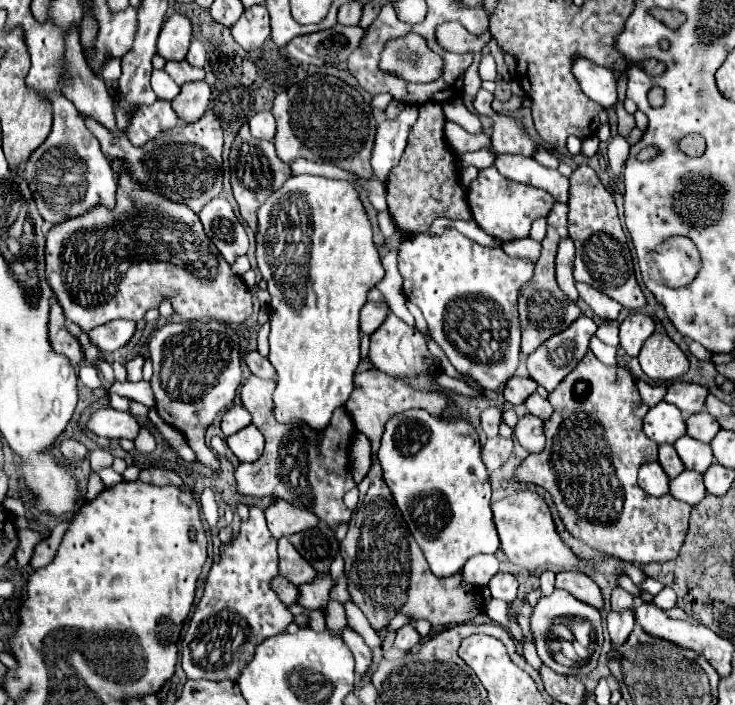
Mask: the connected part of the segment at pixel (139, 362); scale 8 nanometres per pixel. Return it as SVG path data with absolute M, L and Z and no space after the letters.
M136 355L136 357L132 357L132 359L126 363L130 381L140 381L140 379L142 379L142 365L144 365L144 357L142 357L142 355Z

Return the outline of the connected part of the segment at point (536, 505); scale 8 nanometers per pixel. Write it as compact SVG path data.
M518 491L502 501L492 503L492 513L500 535L500 547L504 549L508 559L514 561L516 565L526 569L540 569L540 567L568 567L580 563L580 559L576 559L574 553L558 537L548 505L540 495L532 491Z

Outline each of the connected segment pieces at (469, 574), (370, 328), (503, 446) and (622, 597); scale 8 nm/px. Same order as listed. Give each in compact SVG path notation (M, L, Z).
M486 553L474 555L472 561L462 567L462 581L472 587L484 587L498 571L498 565L500 563L494 555L486 555Z
M366 303L360 311L360 333L372 335L388 315L386 303Z
M502 435L490 437L484 445L484 451L482 451L482 459L484 459L488 471L498 469L508 459L510 451L512 451L512 439L510 437L502 437Z
M614 587L612 597L610 597L610 605L612 605L612 609L620 609L620 611L630 609L634 605L634 595L624 591L622 587Z

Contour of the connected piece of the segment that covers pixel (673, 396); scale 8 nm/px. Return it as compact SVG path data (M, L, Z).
M676 381L668 387L664 401L676 405L682 413L692 415L702 411L704 407L704 399L708 395L708 389L696 383L686 383L686 381Z

